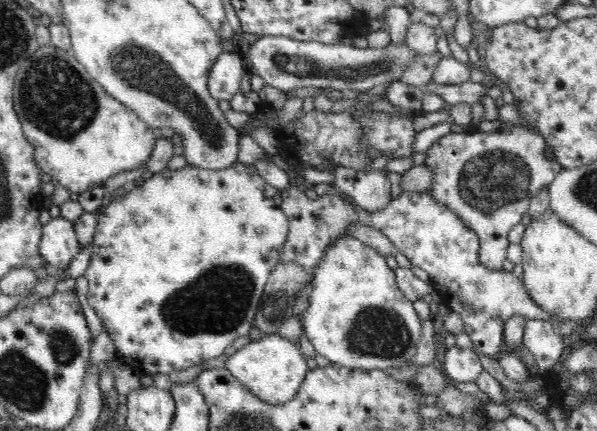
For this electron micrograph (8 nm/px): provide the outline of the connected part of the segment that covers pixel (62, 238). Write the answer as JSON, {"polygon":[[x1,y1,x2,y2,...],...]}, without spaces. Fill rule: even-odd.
{"polygon":[[53,217,43,225,40,253,52,270,69,267,80,249,74,222,65,217]]}

